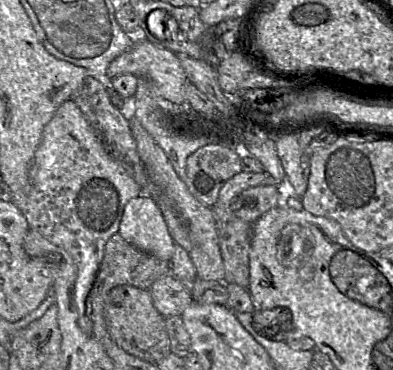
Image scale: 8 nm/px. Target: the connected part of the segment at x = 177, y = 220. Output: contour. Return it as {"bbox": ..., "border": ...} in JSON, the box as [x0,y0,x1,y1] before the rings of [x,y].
{"bbox":[130,118,225,281],"border":[[[132,118],[130,128],[146,171],[146,185],[141,187],[140,196],[151,198],[159,207],[170,236],[176,244],[188,252],[196,268],[197,277],[203,280],[224,281],[225,269],[212,208],[198,201],[190,193],[185,182],[176,174],[163,149],[140,122]]]}

